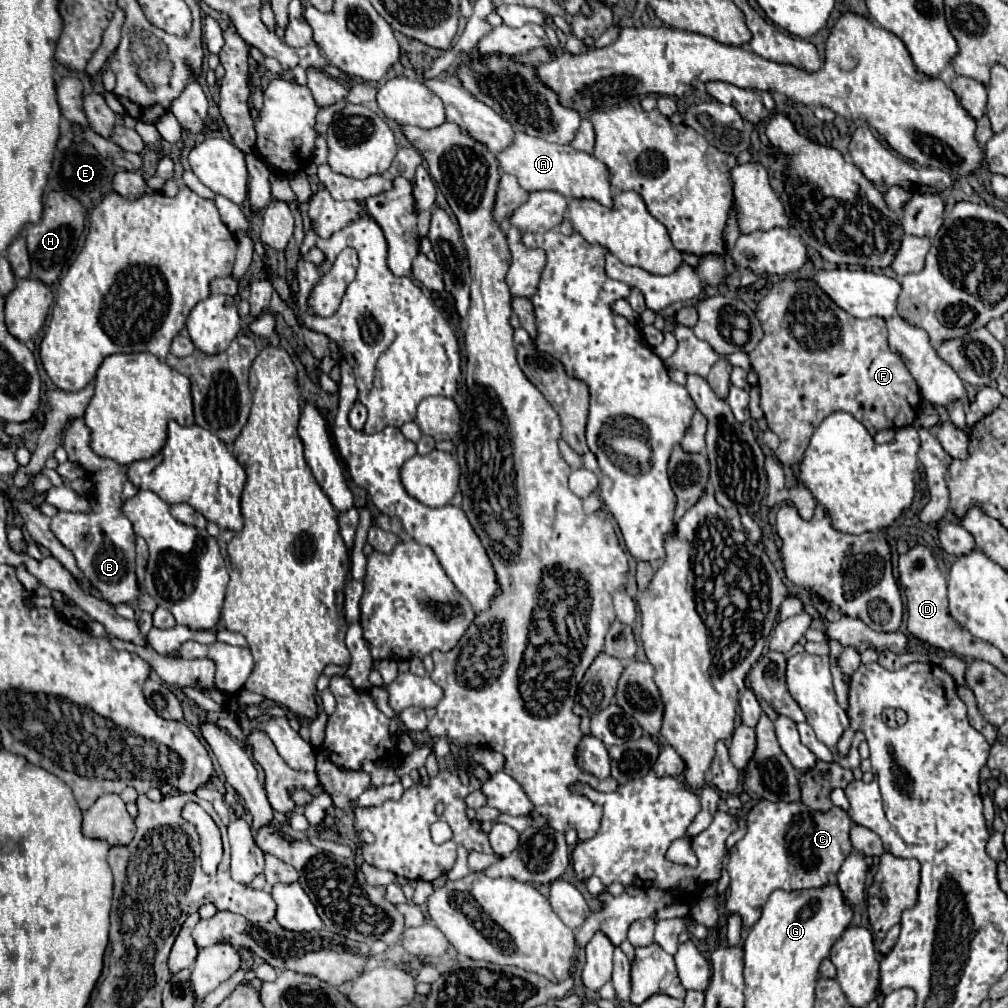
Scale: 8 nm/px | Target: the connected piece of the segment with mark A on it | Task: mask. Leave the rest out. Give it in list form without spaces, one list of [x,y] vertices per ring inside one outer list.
[[[514,132],[514,140],[510,146],[506,146],[502,152],[496,154],[498,166],[502,172],[512,174],[518,178],[518,184],[526,192],[536,190],[554,190],[560,192],[566,198],[592,198],[598,200],[602,206],[612,204],[612,186],[610,186],[610,174],[606,172],[606,166],[596,160],[594,156],[586,152],[578,152],[572,146],[562,144],[550,144],[542,138],[528,136],[526,132]]]

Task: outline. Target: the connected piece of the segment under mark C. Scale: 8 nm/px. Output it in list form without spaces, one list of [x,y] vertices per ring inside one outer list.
[[[760,800],[748,812],[746,836],[730,848],[730,888],[726,892],[724,916],[738,914],[742,926],[752,926],[762,914],[762,906],[774,890],[816,890],[836,882],[842,862],[852,852],[852,820],[842,808],[814,812],[802,802],[768,802]]]

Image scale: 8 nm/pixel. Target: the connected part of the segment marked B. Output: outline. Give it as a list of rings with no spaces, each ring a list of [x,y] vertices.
[[[78,418],[66,428],[64,432],[64,448],[68,452],[70,462],[82,464],[92,476],[96,476],[96,490],[90,494],[92,500],[92,512],[90,514],[72,514],[72,512],[58,512],[52,518],[52,532],[60,540],[62,546],[66,546],[74,558],[82,574],[92,582],[92,586],[102,594],[106,602],[112,606],[118,606],[122,602],[134,602],[138,598],[138,582],[134,572],[134,530],[130,520],[118,512],[118,504],[122,504],[124,498],[134,496],[138,492],[134,484],[130,484],[126,476],[126,466],[116,464],[114,460],[100,458],[90,448],[90,430],[86,428],[84,420]]]

